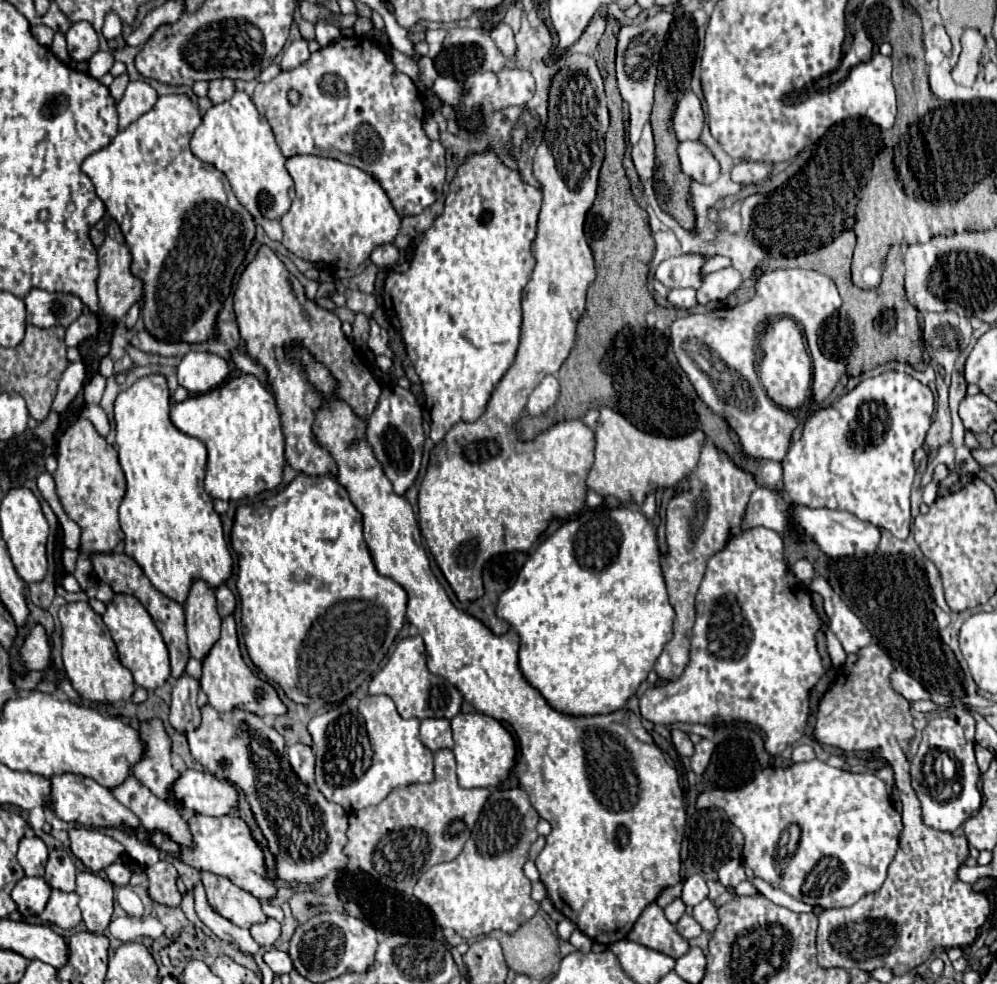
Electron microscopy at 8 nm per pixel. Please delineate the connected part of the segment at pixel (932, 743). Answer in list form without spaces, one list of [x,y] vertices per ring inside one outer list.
[[[938,716],[930,720],[922,732],[920,748],[910,764],[912,788],[922,804],[922,820],[926,826],[944,832],[956,832],[966,818],[980,808],[980,770],[974,758],[974,744],[964,738],[964,730],[956,718]]]

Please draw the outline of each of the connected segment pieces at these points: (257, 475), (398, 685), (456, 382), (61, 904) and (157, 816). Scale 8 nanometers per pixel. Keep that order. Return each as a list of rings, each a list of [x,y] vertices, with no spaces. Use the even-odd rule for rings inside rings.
[[[240,374],[206,394],[176,402],[172,404],[170,418],[180,432],[206,444],[208,468],[204,484],[212,498],[254,498],[266,490],[274,490],[282,482],[282,468],[286,464],[282,422],[274,396],[256,376]]]
[[[410,636],[398,642],[394,654],[390,656],[388,664],[372,678],[370,694],[386,694],[396,702],[398,714],[402,718],[446,718],[452,720],[464,702],[460,690],[452,686],[448,680],[432,674],[426,666],[426,650],[422,636]]]
[[[488,148],[486,152],[474,152],[468,154],[466,162],[458,168],[454,180],[450,182],[450,192],[446,196],[446,206],[444,212],[434,220],[432,228],[428,228],[420,242],[414,248],[414,256],[410,260],[410,266],[404,274],[390,274],[386,278],[386,294],[392,302],[392,310],[394,318],[392,324],[396,326],[396,330],[402,334],[408,358],[412,360],[420,380],[422,380],[422,388],[424,388],[425,402],[422,409],[422,418],[430,425],[429,437],[434,442],[440,442],[446,432],[456,424],[456,422],[474,422],[486,408],[486,402],[494,390],[494,386],[498,384],[498,380],[504,376],[504,372],[510,368],[510,364],[514,362],[516,356],[516,348],[518,348],[518,338],[520,338],[520,322],[522,322],[522,308],[520,308],[520,300],[522,300],[522,290],[528,284],[532,270],[536,266],[536,260],[532,256],[532,242],[536,238],[536,222],[538,222],[538,212],[540,212],[540,204],[542,204],[542,190],[530,184],[524,184],[522,176],[518,170],[508,168],[496,154],[494,148]]]
[[[52,890],[52,896],[40,914],[46,924],[72,930],[78,922],[82,922],[80,908],[78,908],[78,894],[66,894],[60,890]]]
[[[126,778],[120,786],[112,788],[112,794],[142,820],[142,826],[148,832],[164,830],[164,834],[168,834],[168,838],[172,838],[172,842],[178,846],[192,846],[188,822],[178,814],[174,806],[156,798],[138,778]]]

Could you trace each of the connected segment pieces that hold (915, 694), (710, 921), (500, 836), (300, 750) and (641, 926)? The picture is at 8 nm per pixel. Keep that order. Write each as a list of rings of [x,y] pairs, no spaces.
[[[896,670],[890,676],[890,682],[892,682],[892,688],[898,694],[902,694],[906,700],[930,700],[930,692],[904,670]]]
[[[704,898],[700,904],[694,906],[692,916],[696,918],[696,922],[698,922],[698,924],[702,926],[702,930],[706,930],[706,932],[714,932],[716,926],[718,926],[718,922],[720,922],[720,918],[718,918],[718,908],[716,908],[708,898]]]
[[[494,790],[462,852],[452,862],[428,868],[416,882],[414,896],[434,912],[442,928],[452,928],[462,938],[490,934],[492,930],[516,932],[540,908],[530,898],[532,884],[522,872],[528,848],[538,838],[538,820],[540,816],[532,808],[526,790]]]
[[[294,744],[288,748],[288,760],[294,774],[304,782],[304,786],[314,786],[314,754],[310,746]]]
[[[654,902],[650,904],[640,918],[636,920],[634,928],[630,930],[628,938],[672,958],[680,958],[688,952],[688,940],[684,940],[672,922],[664,916],[664,910]]]

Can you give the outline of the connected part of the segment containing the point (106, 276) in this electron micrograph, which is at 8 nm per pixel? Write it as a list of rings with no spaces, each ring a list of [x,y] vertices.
[[[110,220],[106,226],[106,238],[104,244],[98,248],[98,266],[100,266],[100,276],[98,276],[98,298],[100,298],[100,308],[104,310],[106,316],[120,320],[126,316],[130,306],[140,300],[144,284],[140,278],[132,274],[132,252],[128,250],[128,244],[124,242],[124,236],[120,232],[120,226],[116,220]]]

